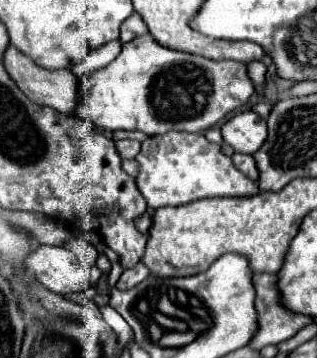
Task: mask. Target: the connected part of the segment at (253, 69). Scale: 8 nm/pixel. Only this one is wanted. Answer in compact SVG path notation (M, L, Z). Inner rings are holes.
M252 61L252 63L248 65L248 75L250 75L250 79L254 81L254 85L262 85L262 83L264 83L264 75L266 75L264 63Z

